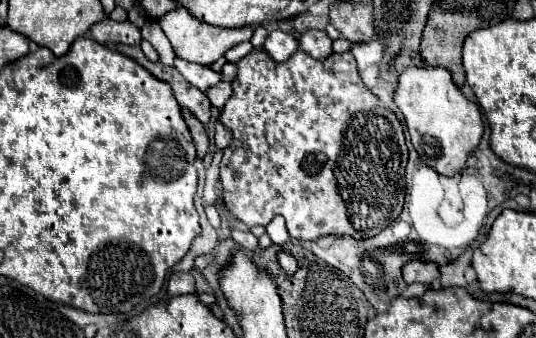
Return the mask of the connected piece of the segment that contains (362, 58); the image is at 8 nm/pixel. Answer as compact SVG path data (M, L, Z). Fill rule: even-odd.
M375 42L371 44L351 44L351 54L357 62L357 68L359 72L363 72L367 66L373 66L381 60L381 54L383 54L383 44L381 46L375 46Z

